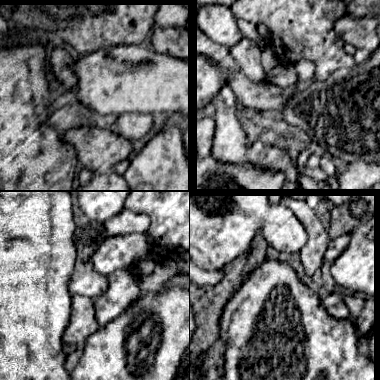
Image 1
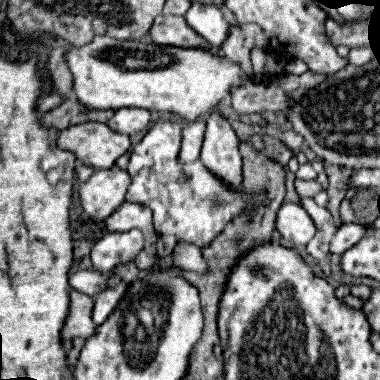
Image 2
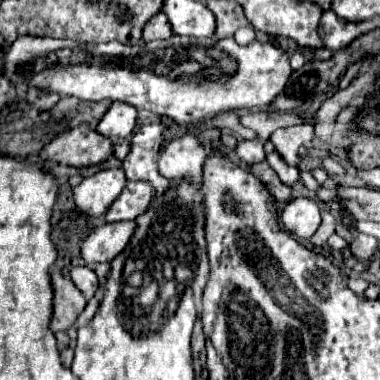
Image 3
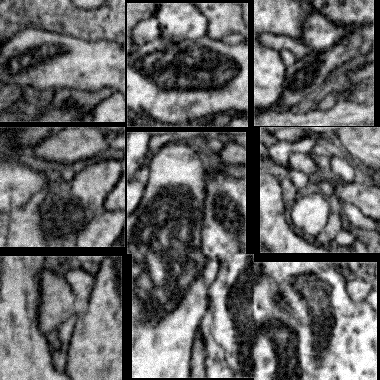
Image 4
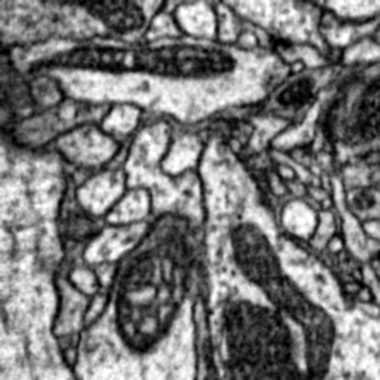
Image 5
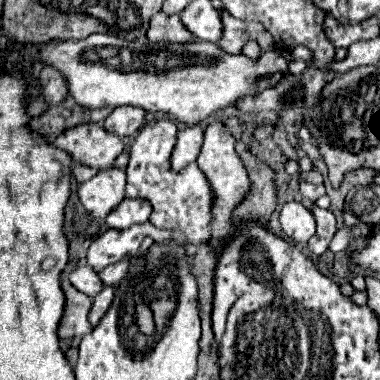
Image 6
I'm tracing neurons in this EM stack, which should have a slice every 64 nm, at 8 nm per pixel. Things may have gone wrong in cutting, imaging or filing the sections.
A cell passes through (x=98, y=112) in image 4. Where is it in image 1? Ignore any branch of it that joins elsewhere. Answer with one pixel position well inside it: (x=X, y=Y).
(x=134, y=128)

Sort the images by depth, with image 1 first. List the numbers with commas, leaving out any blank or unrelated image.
1, 2, 6, 5, 3, 4

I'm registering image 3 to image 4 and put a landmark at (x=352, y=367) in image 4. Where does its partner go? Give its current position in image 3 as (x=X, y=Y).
(x=356, y=359)

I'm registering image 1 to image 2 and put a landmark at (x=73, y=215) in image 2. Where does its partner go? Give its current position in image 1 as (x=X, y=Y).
(x=72, y=216)

